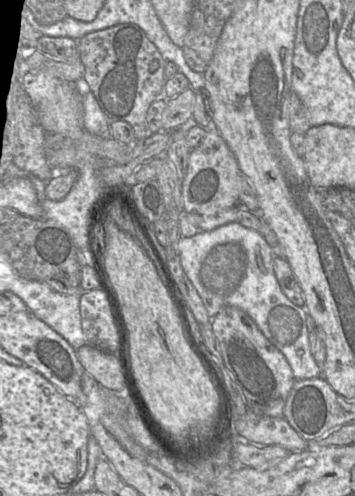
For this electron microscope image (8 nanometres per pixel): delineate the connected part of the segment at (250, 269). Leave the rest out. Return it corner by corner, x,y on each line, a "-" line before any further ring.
231,222
210,231
200,231
191,237
182,237
178,243
182,267
197,290
209,317
212,319
225,306
234,306
246,312
257,324
264,336
288,361
295,380
322,376
322,368
316,363
310,349
307,329
307,311
292,303
282,292
273,270
273,252
265,238
256,230

